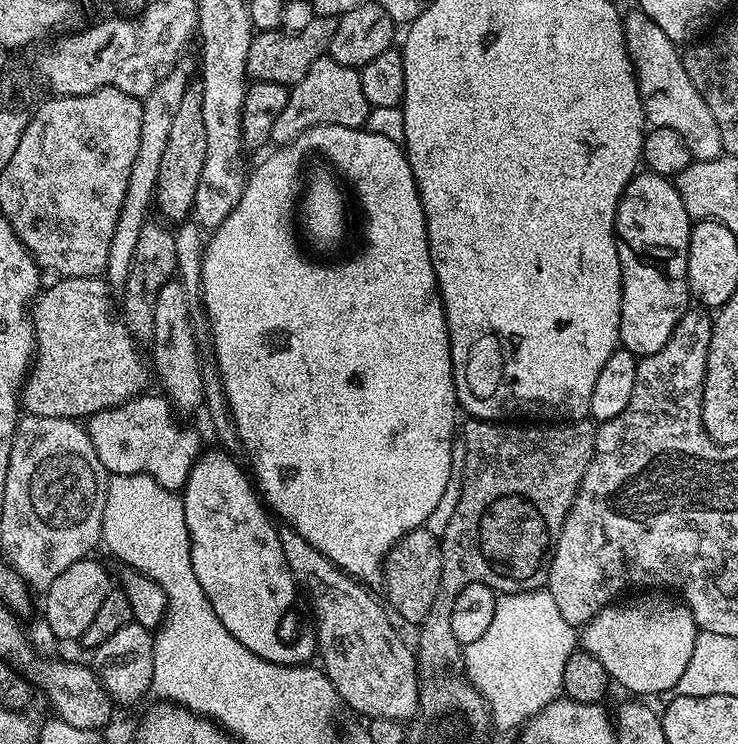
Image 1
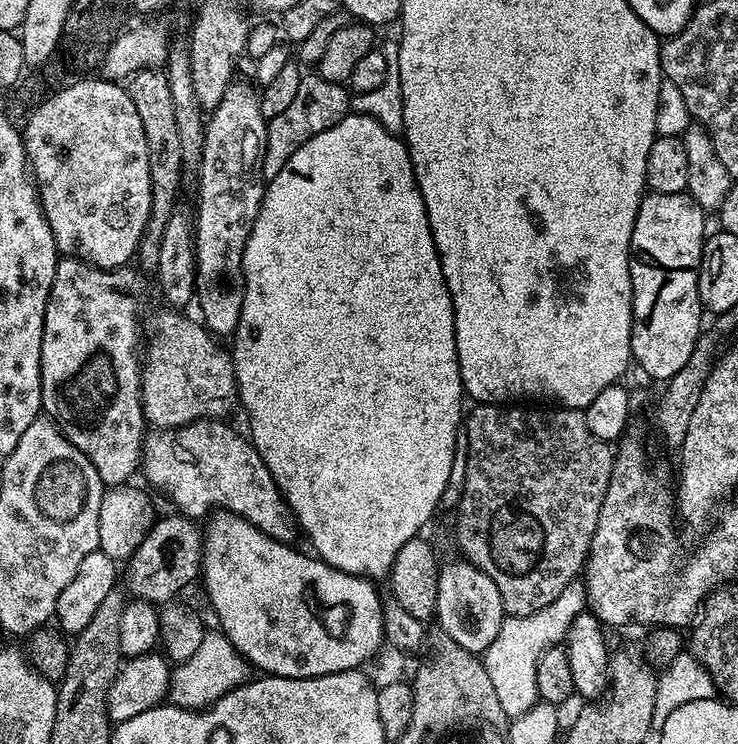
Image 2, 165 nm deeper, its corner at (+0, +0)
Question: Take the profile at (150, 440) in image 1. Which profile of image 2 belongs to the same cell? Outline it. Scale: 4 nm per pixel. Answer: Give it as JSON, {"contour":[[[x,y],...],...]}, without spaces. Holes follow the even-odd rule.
{"contour":[[[223,419],[195,420],[193,424],[183,424],[180,428],[149,431],[142,445],[142,476],[143,472],[158,491],[165,492],[176,503],[175,511],[189,518],[204,518],[213,510],[223,510],[246,518],[246,522],[262,530],[262,534],[283,544],[292,544],[298,536],[296,515],[278,490],[266,462],[262,462],[247,435],[239,436]]]}

